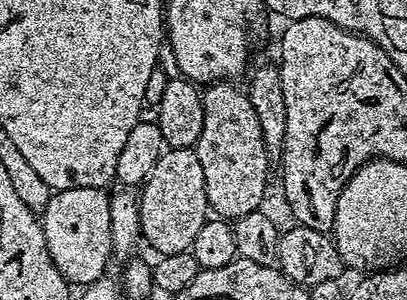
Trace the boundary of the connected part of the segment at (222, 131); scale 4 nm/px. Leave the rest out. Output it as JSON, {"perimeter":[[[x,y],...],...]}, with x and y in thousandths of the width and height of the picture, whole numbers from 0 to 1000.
{"perimeter":[[[533,270],[499,300],[501,393],[496,450],[486,450],[477,487],[486,543],[496,543],[496,583],[506,597],[511,693],[533,727],[577,730],[614,717],[641,693],[649,640],[658,630],[658,547],[663,527],[644,457],[644,410],[634,410],[629,363],[614,343],[607,307],[580,277]]]}

